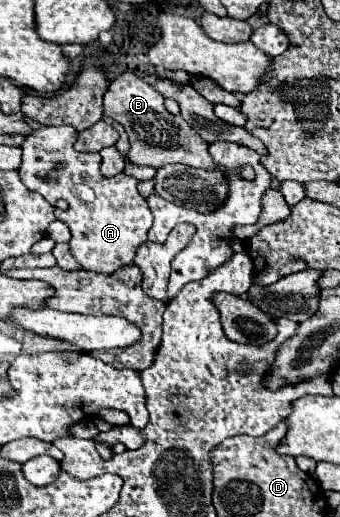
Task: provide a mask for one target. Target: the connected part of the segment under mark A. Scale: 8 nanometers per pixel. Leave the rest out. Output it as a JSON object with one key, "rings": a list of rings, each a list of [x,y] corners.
{"rings":[[[44,126],[34,130],[22,142],[20,178],[32,192],[44,196],[56,210],[56,220],[64,222],[72,238],[68,242],[74,260],[90,272],[114,274],[126,264],[134,264],[136,248],[148,240],[152,212],[146,200],[138,194],[138,180],[126,174],[106,178],[100,174],[98,153],[74,150],[76,128]]]}

